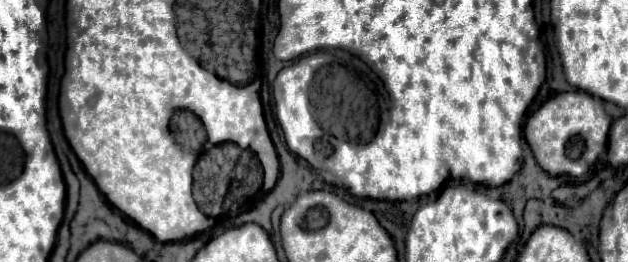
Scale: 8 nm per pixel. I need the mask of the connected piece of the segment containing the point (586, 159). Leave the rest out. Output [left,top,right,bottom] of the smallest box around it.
[523,91,611,175]

